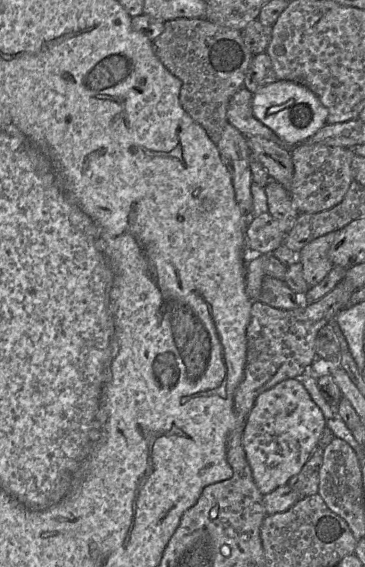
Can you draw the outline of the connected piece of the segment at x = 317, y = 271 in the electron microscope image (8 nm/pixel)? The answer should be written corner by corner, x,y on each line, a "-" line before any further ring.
330,232
314,239
299,252
302,274
310,287
322,281
334,267
328,251
335,237
336,232

